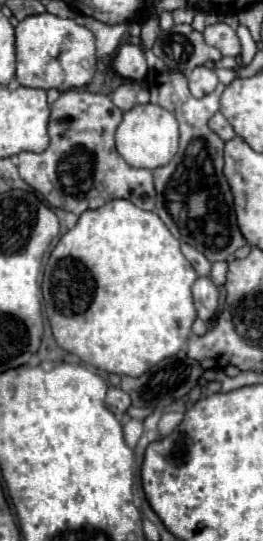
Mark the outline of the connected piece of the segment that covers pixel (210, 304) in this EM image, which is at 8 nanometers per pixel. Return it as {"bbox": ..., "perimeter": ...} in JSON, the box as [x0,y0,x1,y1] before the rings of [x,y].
{"bbox":[192,277,218,321],"perimeter":[[[198,277],[196,283],[192,285],[192,293],[198,317],[204,321],[214,317],[218,309],[218,287],[208,277]]]}

